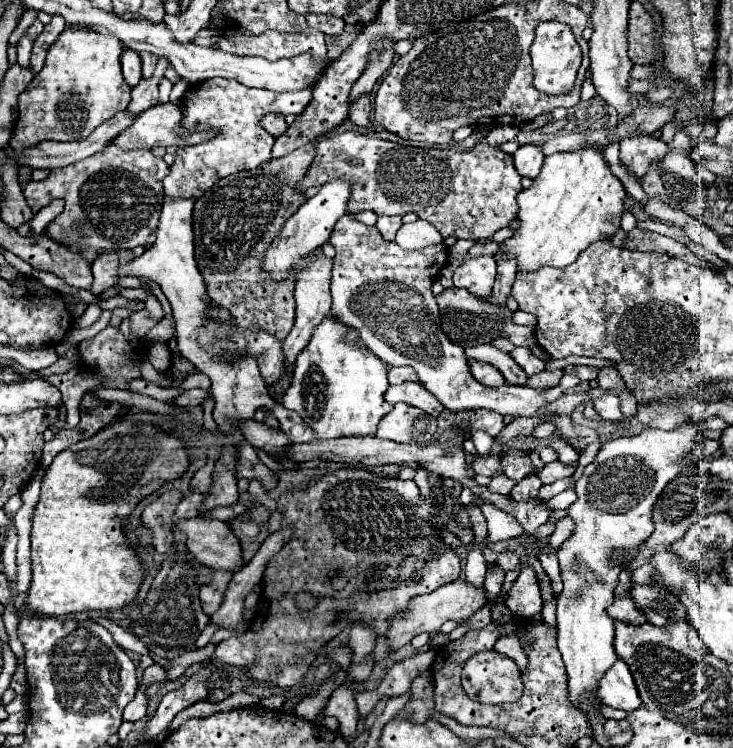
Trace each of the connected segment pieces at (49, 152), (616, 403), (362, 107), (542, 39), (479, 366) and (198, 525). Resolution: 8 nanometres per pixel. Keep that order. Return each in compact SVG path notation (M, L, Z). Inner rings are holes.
M119 112L113 120L101 124L101 128L97 128L87 140L81 140L81 142L41 142L41 144L37 144L37 146L31 146L31 148L23 150L21 154L15 152L15 150L11 150L9 146L7 146L7 150L9 150L9 156L13 156L13 158L17 160L17 164L21 164L21 166L31 166L33 170L35 170L35 168L49 168L49 170L53 170L53 168L61 168L61 166L73 164L73 162L77 162L77 160L89 158L89 156L93 156L95 152L101 152L101 148L107 148L107 146L109 146L109 140L113 140L113 136L117 136L117 134L121 134L125 128L129 128L129 124L131 124L133 120L135 120L135 116L129 116L129 112Z
M605 394L601 398L595 398L593 406L603 420L621 420L623 418L621 416L621 400L613 394Z
M361 96L361 100L357 100L357 104L351 104L349 120L351 120L355 126L361 126L361 128L365 128L365 130L371 130L369 114L371 114L369 96Z
M545 22L537 26L535 42L531 46L531 60L533 60L533 84L539 92L545 94L565 94L573 88L579 64L581 64L581 50L575 42L575 36L569 32L569 26L561 26L557 22Z
M471 362L471 372L473 372L475 380L479 380L485 386L503 386L505 384L503 374L495 366L489 366L485 362Z
M197 516L179 522L177 528L187 534L187 550L201 564L225 572L237 572L245 566L241 542L225 522Z

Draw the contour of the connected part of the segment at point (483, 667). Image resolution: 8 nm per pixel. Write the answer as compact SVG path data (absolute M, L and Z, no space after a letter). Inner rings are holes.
M495 650L489 652L479 652L475 656L471 656L471 660L467 660L463 674L461 674L461 684L465 694L475 700L475 702L483 702L483 704L507 704L507 702L517 702L523 694L523 682L521 682L521 672L517 668L517 664L505 656L499 654Z

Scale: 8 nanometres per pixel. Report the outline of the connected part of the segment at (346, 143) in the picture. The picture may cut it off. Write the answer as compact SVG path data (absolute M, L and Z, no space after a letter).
M495 126L485 140L481 140L471 152L455 152L451 148L419 148L405 146L397 142L387 142L373 138L361 132L335 132L329 138L317 144L317 156L301 182L301 190L309 186L323 186L331 180L347 180L351 184L351 196L347 204L349 214L357 214L363 210L371 210L377 216L403 216L407 212L415 212L421 220L433 224L443 238L465 238L465 240L487 240L497 230L507 228L509 222L517 216L515 196L521 188L521 174L513 166L513 156L499 150L501 144L517 138L517 126Z

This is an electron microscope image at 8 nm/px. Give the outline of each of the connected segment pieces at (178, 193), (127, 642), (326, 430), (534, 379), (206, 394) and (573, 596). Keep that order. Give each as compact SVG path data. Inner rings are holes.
M213 78L201 84L189 86L183 94L179 108L183 110L181 126L189 132L211 130L215 136L209 142L195 146L183 146L175 154L169 176L163 180L163 190L169 200L179 198L201 198L209 188L213 188L221 178L231 176L241 170L255 170L271 159L271 150L275 138L260 126L261 118L269 112L279 114L301 114L311 100L311 90L275 94L269 90L247 88L237 80Z
M97 618L96 622L109 630L109 632L113 635L114 641L121 647L137 652L140 655L151 654L151 651L139 638L121 628L113 621L107 618Z
M327 316L313 332L313 340L305 352L297 356L293 384L281 404L295 410L303 422L313 428L315 440L375 436L379 420L393 408L383 398L387 388L387 364L359 342L357 330L345 328Z
M545 370L537 376L531 376L529 386L533 386L533 388L551 388L551 386L559 384L561 376L563 376L563 370Z
M187 390L185 394L181 394L175 404L185 408L185 406L201 406L207 398L211 398L211 392L209 390Z
M683 424L673 432L645 428L637 436L611 440L601 446L597 460L583 470L575 484L577 502L569 506L575 532L557 552L563 578L563 592L557 598L559 652L569 676L567 702L575 710L601 712L603 704L597 696L599 680L617 660L613 652L615 628L605 612L613 602L613 584L617 584L617 570L621 570L621 566L611 566L611 552L619 548L627 550L625 562L637 556L637 546L653 532L653 502L663 488L687 468L683 460L693 450L697 434L703 434L701 424ZM577 556L583 558L585 564L577 564ZM583 694L589 694L587 700L593 702L593 706L583 706Z

